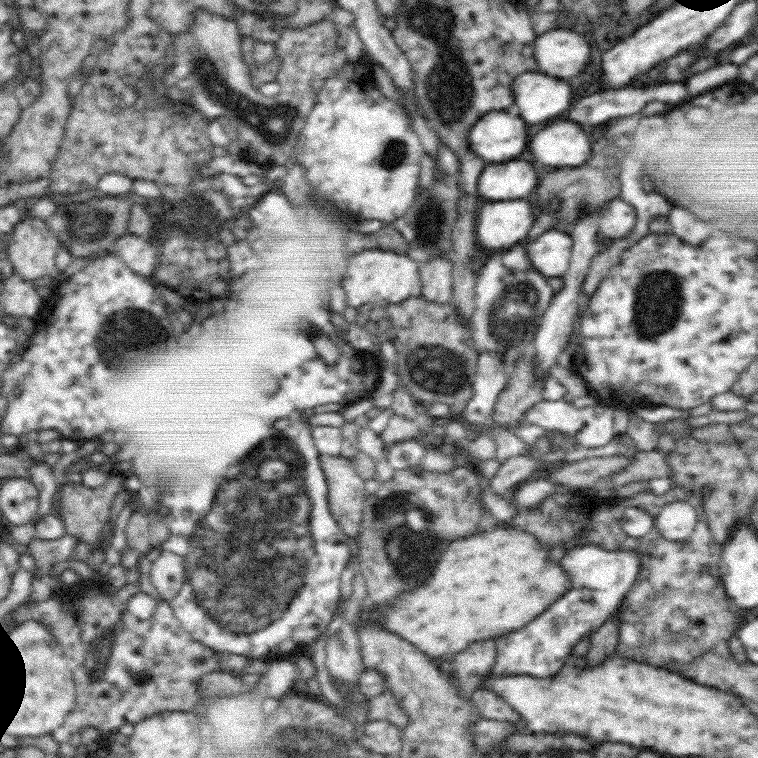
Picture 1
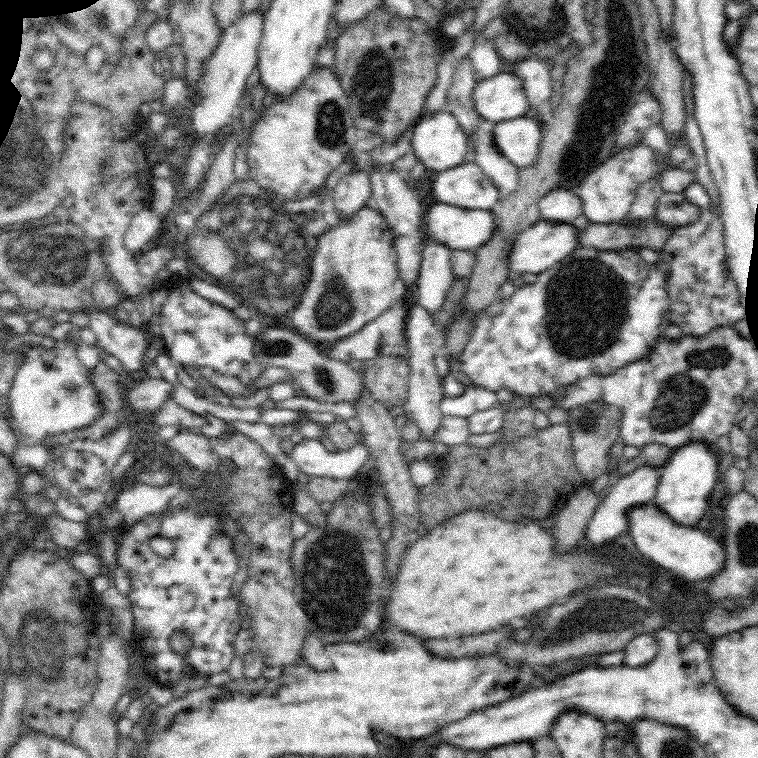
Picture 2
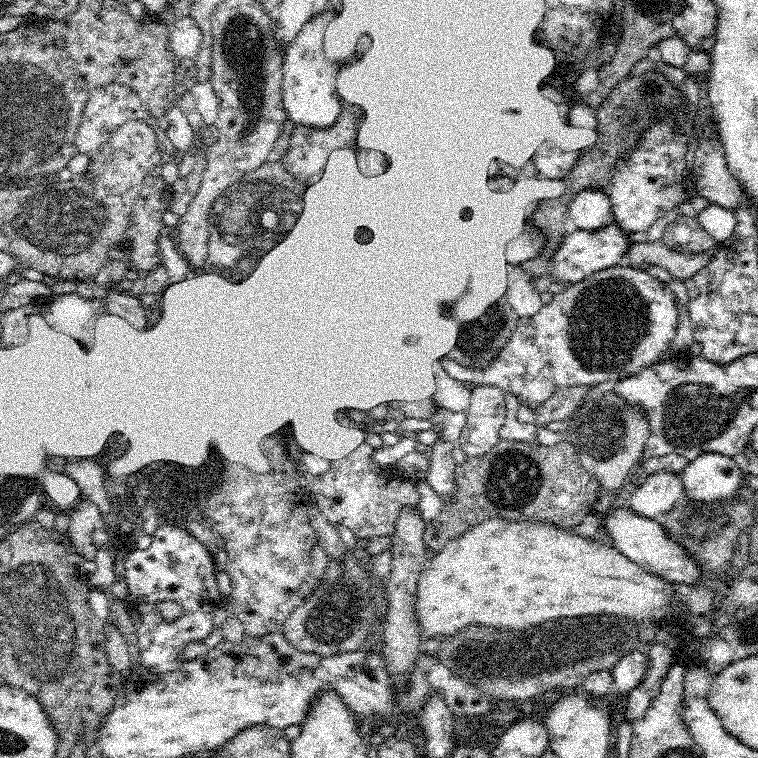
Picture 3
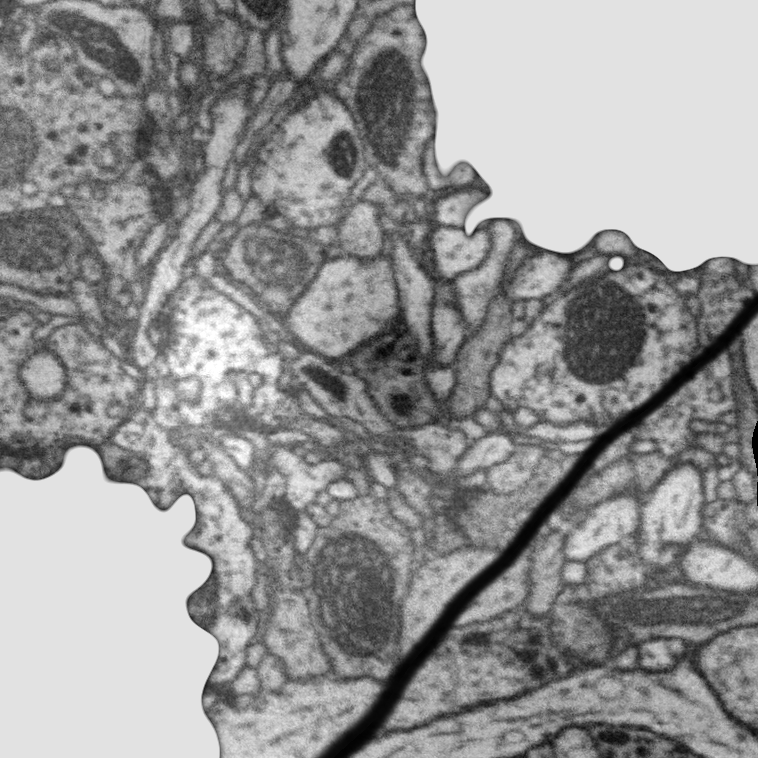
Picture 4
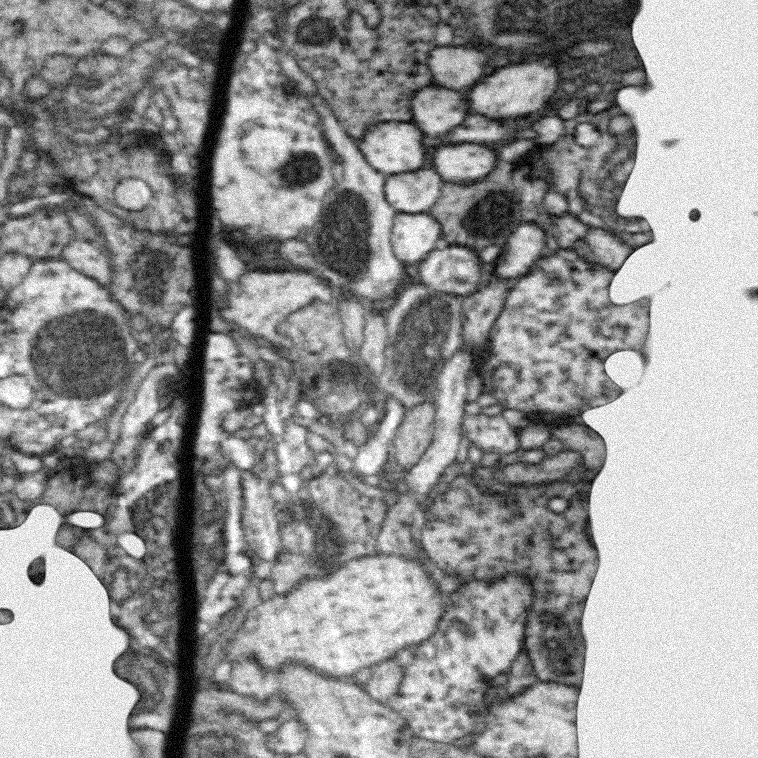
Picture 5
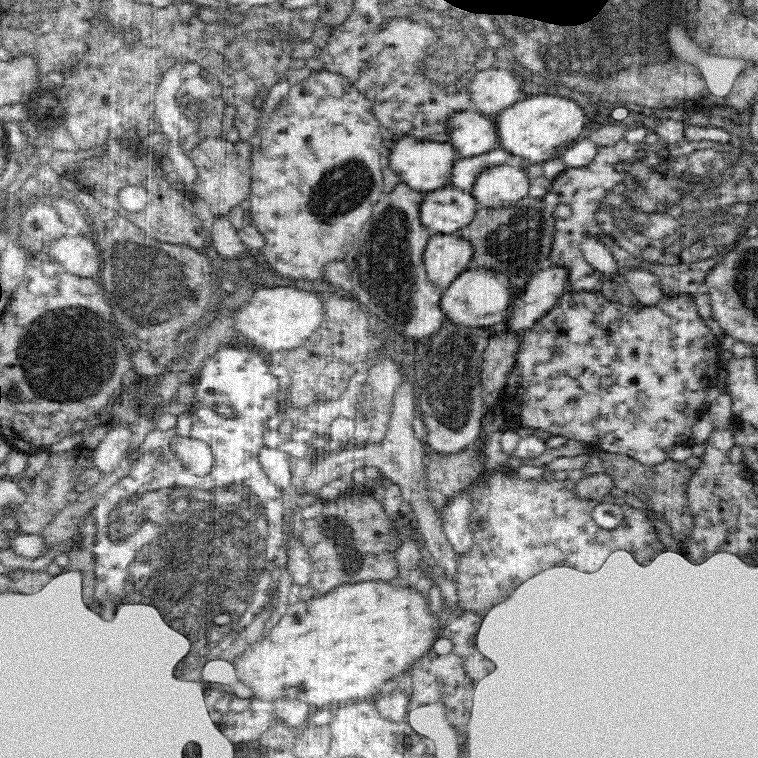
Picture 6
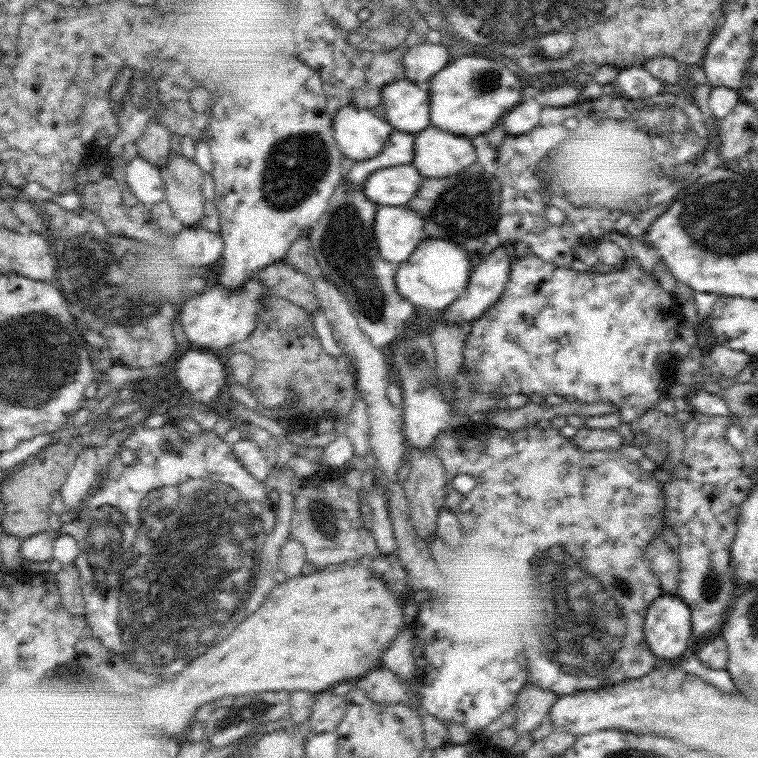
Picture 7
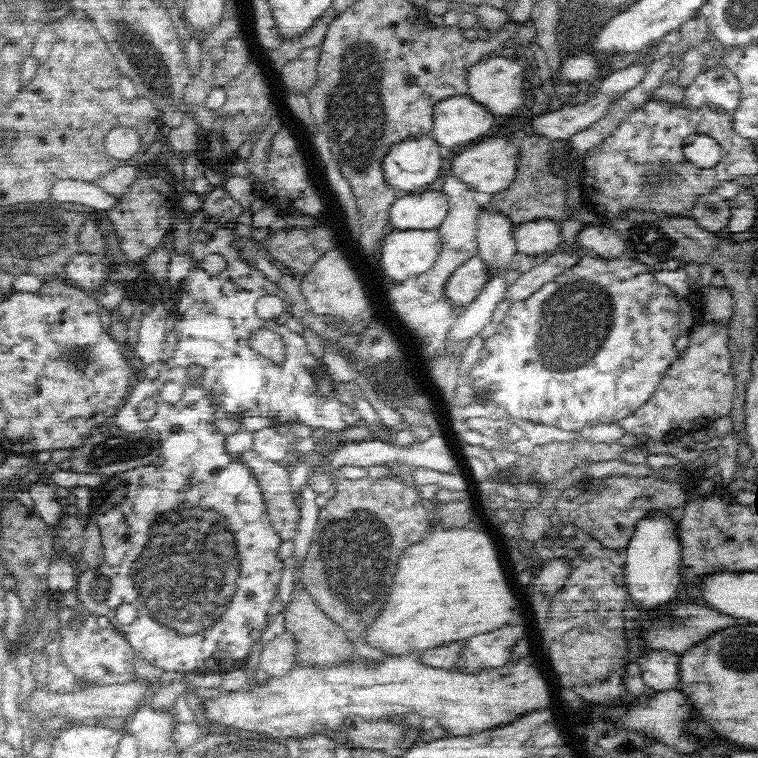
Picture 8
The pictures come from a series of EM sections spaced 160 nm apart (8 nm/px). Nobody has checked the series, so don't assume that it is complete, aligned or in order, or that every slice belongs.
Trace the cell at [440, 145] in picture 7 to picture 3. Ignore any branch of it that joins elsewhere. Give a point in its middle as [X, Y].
[554, 155]

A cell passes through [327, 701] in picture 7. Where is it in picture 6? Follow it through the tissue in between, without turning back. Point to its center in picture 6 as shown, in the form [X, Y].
[313, 742]

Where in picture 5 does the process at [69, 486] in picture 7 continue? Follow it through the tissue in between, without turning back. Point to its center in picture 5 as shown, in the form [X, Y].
[145, 406]

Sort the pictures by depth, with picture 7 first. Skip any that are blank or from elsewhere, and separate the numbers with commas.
7, 6, 5, 1, 8, 4, 2, 3

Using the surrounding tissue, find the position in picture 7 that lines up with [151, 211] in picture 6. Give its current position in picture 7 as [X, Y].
[108, 213]

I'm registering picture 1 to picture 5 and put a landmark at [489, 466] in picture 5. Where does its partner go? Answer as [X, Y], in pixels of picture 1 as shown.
[577, 452]

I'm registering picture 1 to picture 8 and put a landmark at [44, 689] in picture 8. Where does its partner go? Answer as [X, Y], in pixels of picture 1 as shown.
[112, 678]

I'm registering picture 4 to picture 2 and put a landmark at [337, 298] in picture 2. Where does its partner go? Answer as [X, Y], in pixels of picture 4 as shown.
[352, 318]

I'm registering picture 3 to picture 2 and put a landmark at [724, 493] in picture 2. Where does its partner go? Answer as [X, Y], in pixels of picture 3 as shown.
[734, 516]

